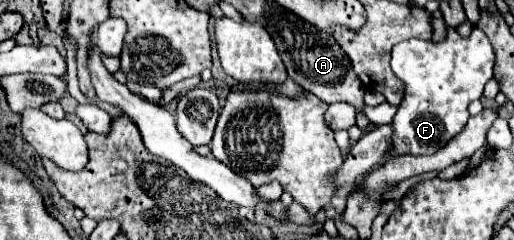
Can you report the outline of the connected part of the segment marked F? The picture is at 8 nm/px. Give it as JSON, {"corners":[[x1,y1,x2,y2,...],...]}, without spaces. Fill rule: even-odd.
{"corners":[[448,28,444,42,434,44,418,38,404,40,392,48,392,70,403,81,404,100,392,120,392,146,388,158,402,154,434,154,452,140,468,122,468,104,482,96,486,82,494,76,496,54,488,36,474,28,470,38]]}

